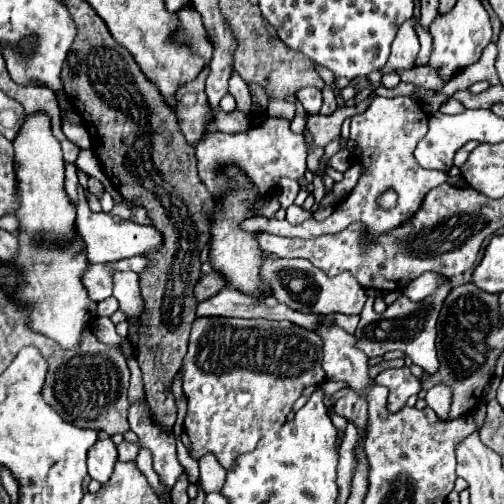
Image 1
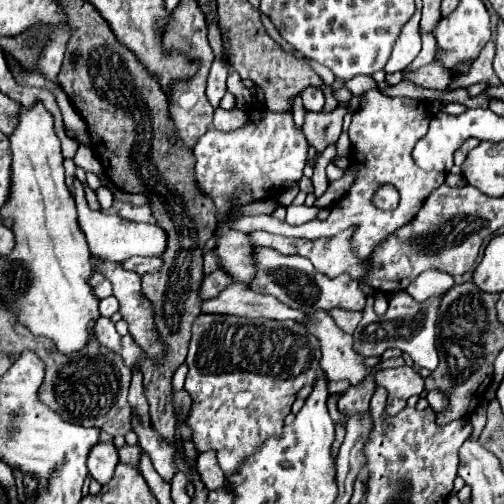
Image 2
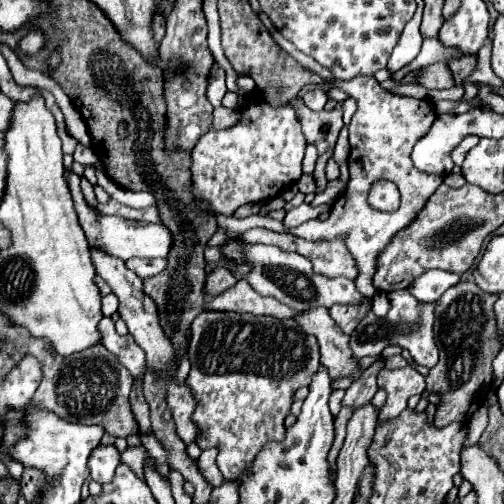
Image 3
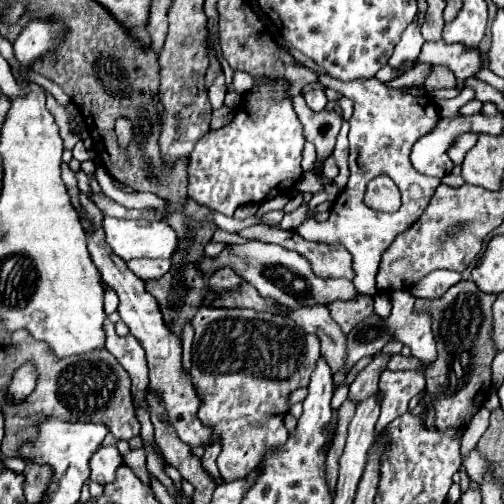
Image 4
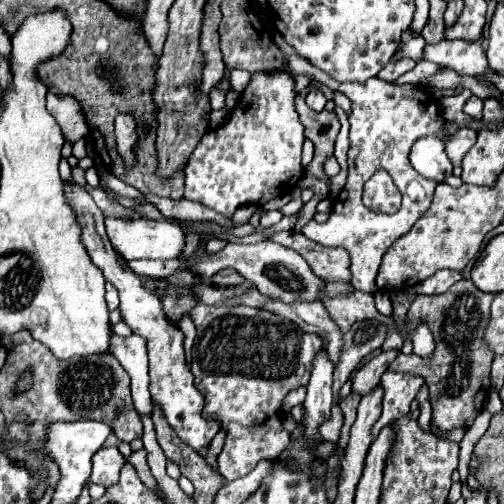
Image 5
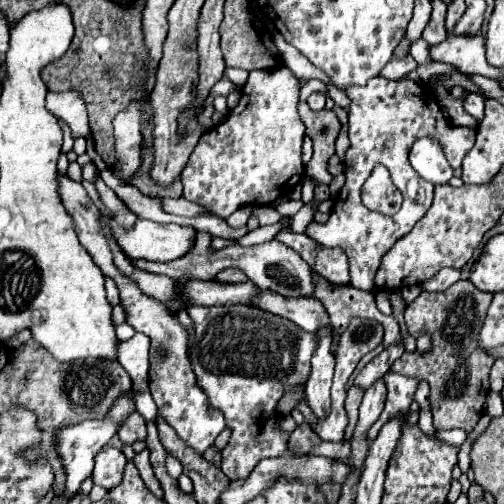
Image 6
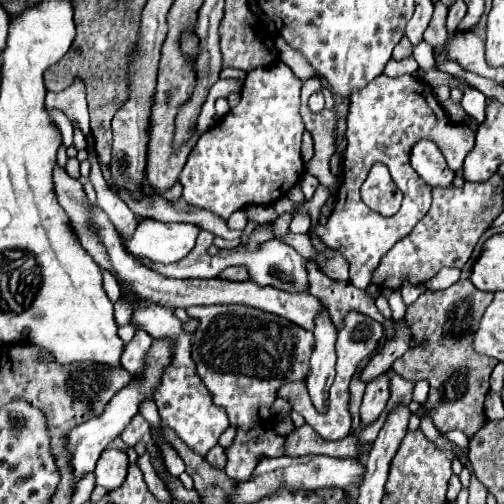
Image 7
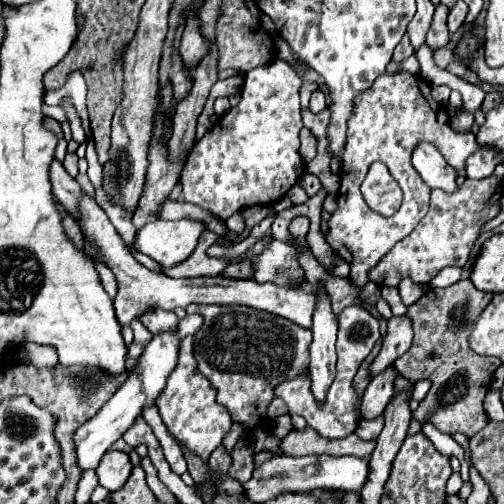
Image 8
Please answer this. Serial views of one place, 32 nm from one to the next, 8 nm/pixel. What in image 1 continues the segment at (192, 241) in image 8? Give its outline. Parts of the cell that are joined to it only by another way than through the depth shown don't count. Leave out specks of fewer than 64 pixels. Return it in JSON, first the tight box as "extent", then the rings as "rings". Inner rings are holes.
{"extent":[76,184,162,264],"rings":[[[78,184],[78,214],[76,214],[76,230],[80,236],[84,236],[84,244],[88,248],[88,262],[90,264],[106,264],[106,262],[118,262],[130,256],[144,256],[148,252],[160,250],[162,248],[162,234],[154,226],[148,224],[136,224],[130,220],[122,220],[114,214],[104,214],[104,212],[92,212],[88,208],[84,188]]]}

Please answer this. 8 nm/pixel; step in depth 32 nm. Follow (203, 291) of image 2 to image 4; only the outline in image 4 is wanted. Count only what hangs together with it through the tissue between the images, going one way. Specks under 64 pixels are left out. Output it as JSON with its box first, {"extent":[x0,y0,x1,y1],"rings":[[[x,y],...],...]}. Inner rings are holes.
{"extent":[208,268,242,292],"rings":[[[222,268],[212,278],[208,278],[208,288],[216,288],[216,292],[222,290],[232,290],[242,282],[242,278],[232,270],[232,268]]]}

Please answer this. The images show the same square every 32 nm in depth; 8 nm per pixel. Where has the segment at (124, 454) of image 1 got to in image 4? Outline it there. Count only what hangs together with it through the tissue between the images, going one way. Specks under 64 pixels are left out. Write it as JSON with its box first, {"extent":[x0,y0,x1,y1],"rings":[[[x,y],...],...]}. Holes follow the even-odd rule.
{"extent":[124,448,152,484],"rings":[[[138,448],[138,450],[130,450],[126,456],[124,456],[124,464],[132,466],[132,470],[136,472],[136,476],[144,482],[144,484],[152,484],[152,476],[146,468],[146,450],[144,448]]]}

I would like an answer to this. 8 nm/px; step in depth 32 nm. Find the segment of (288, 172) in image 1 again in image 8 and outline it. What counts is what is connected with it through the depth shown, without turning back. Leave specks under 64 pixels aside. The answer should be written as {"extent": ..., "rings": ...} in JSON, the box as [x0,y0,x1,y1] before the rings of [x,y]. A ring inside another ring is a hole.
{"extent":[182,58,306,216],"rings":[[[274,58],[270,64],[246,72],[242,86],[242,100],[230,112],[226,112],[212,130],[208,130],[200,142],[194,144],[188,162],[182,172],[182,198],[190,204],[196,204],[204,210],[214,212],[216,216],[232,216],[234,212],[254,206],[254,204],[274,204],[280,200],[306,170],[304,160],[298,154],[300,148],[300,78],[292,66],[280,58]]]}

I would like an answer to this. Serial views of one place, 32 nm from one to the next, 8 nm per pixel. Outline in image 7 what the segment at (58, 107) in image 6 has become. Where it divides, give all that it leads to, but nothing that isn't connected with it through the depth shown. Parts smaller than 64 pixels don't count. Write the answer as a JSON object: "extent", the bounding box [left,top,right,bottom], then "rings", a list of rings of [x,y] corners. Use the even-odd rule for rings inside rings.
{"extent":[46,78,90,134],"rings":[[[74,78],[68,88],[60,92],[46,94],[46,108],[60,108],[72,122],[80,126],[84,134],[90,134],[88,108],[86,108],[86,88],[80,78]]]}

